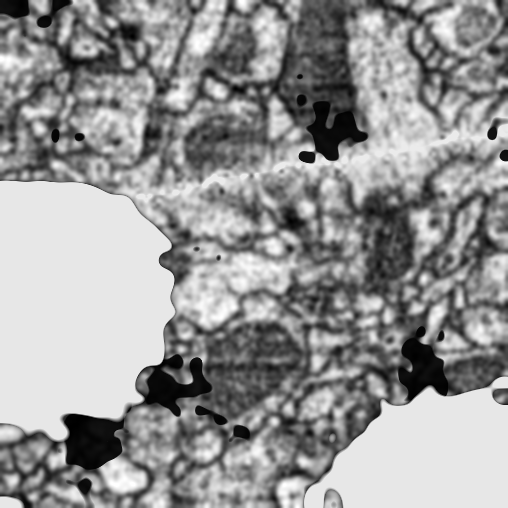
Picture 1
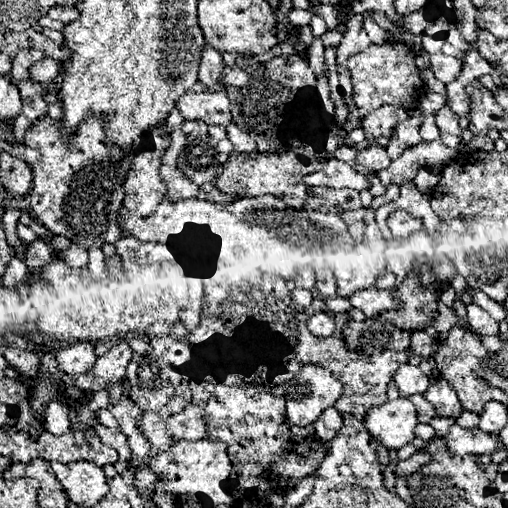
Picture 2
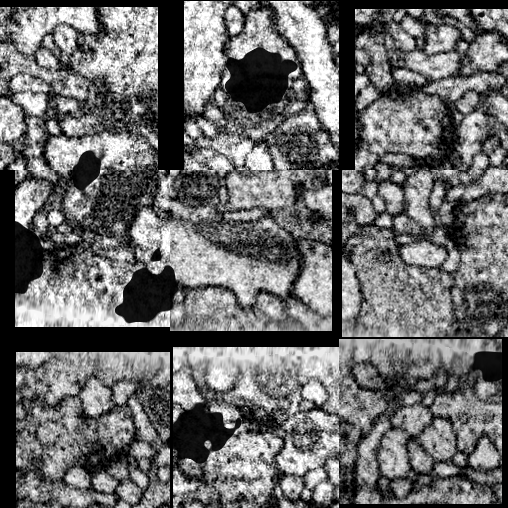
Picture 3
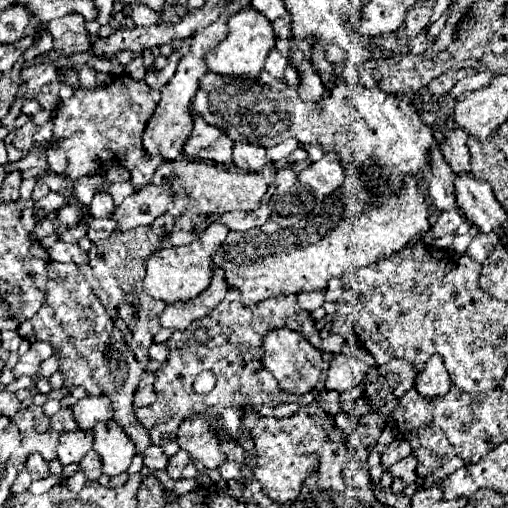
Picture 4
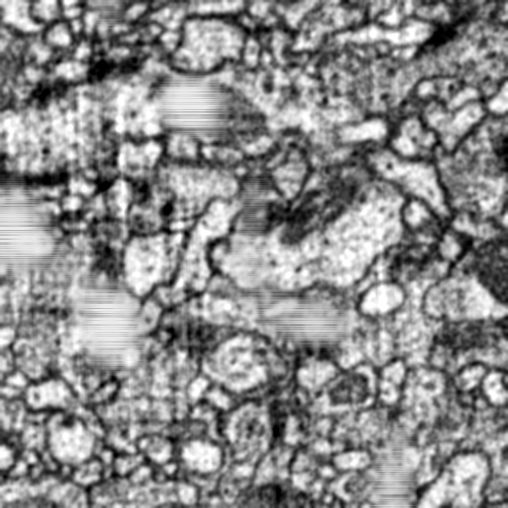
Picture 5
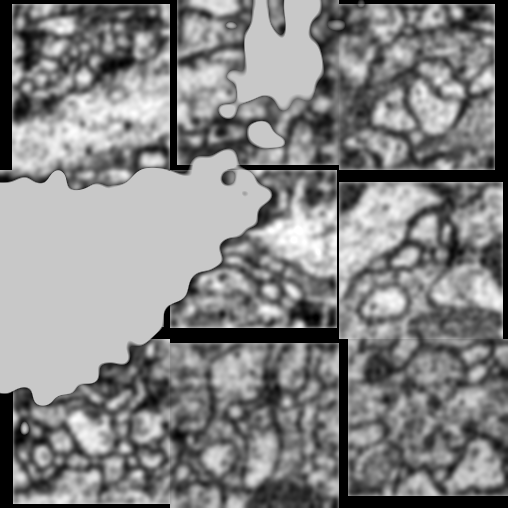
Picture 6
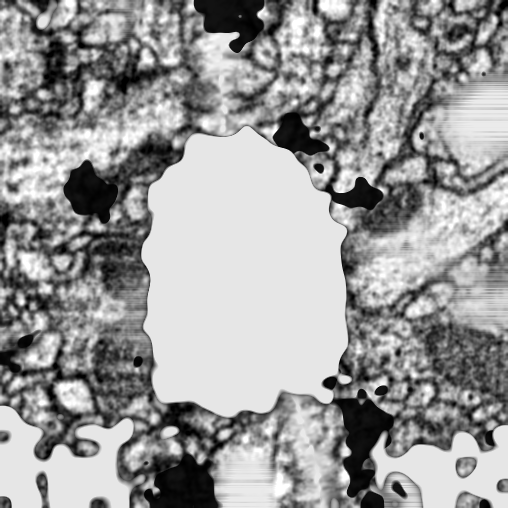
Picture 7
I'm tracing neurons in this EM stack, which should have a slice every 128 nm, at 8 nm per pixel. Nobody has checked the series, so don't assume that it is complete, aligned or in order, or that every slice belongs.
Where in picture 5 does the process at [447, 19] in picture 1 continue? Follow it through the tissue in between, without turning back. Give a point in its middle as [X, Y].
[326, 19]

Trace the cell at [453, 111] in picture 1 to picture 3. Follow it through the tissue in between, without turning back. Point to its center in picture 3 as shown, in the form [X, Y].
[19, 83]

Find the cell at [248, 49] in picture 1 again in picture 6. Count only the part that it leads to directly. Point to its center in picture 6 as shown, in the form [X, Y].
[197, 34]

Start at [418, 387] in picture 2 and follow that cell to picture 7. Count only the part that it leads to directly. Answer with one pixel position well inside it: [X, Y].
[73, 395]

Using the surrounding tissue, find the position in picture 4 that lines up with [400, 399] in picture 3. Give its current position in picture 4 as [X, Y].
[111, 402]

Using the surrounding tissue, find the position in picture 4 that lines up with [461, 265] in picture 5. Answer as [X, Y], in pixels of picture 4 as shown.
[492, 249]

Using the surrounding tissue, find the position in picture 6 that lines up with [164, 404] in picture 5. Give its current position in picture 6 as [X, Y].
[178, 406]

